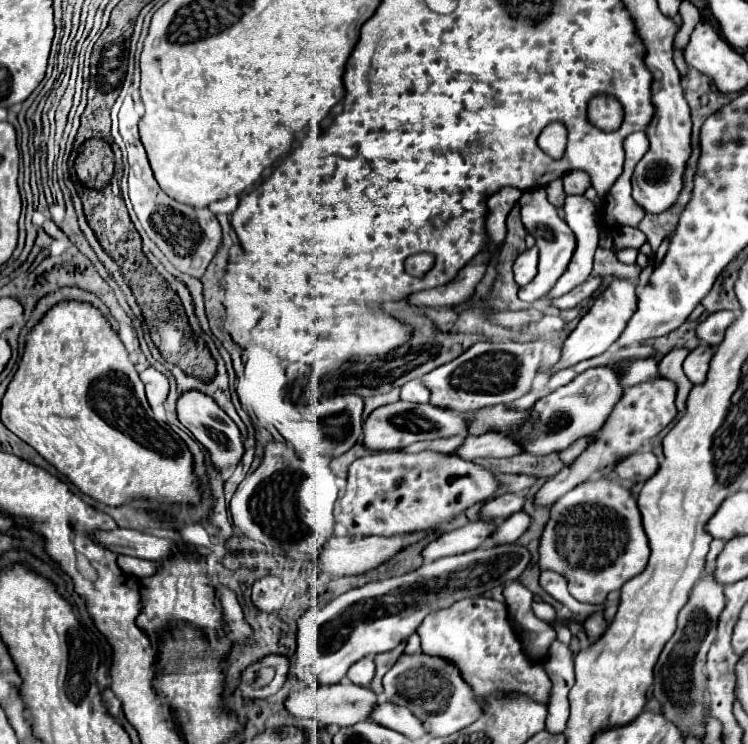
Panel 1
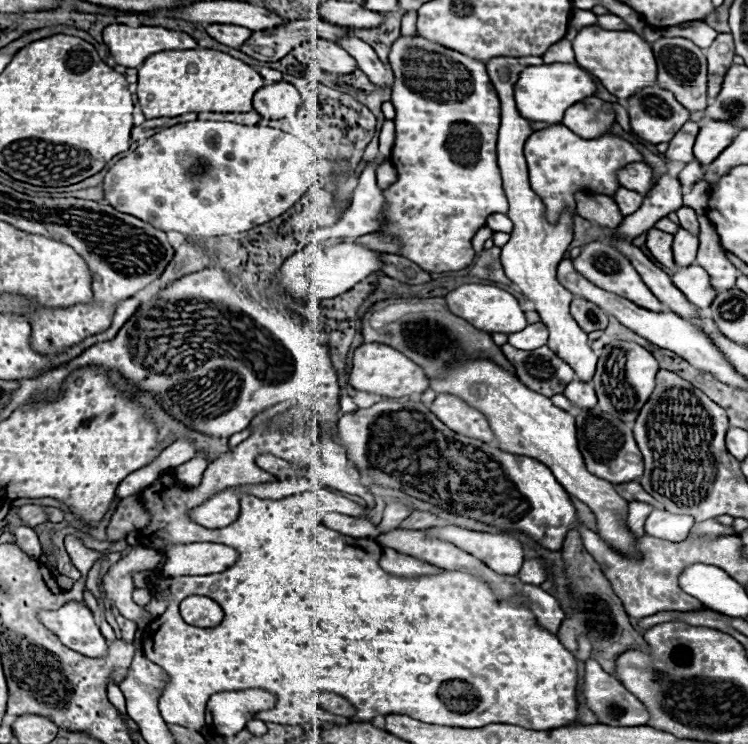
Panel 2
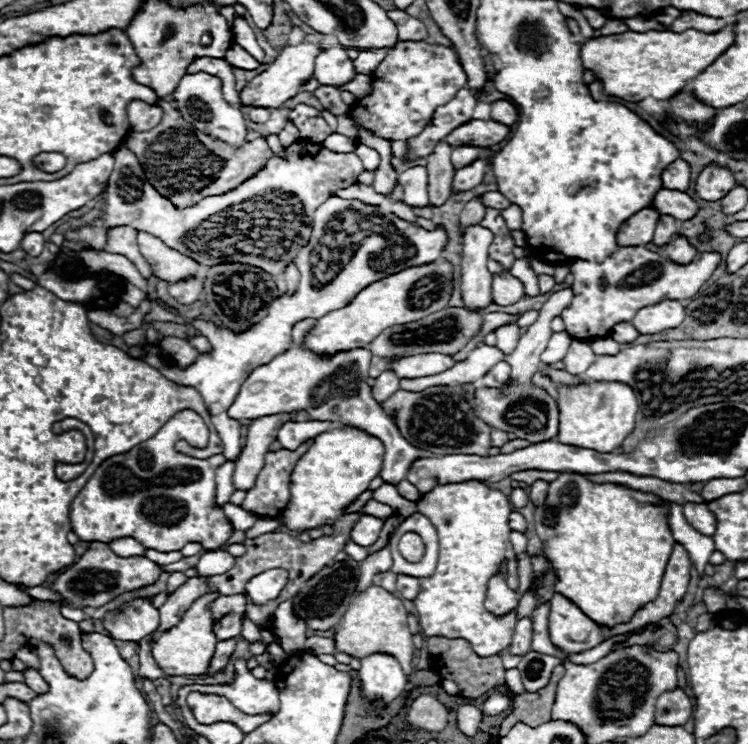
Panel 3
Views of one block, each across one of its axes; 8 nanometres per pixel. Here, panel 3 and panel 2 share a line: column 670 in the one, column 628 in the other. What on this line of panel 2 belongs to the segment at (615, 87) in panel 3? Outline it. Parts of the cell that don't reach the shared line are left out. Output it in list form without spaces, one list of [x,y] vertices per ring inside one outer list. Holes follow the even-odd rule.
[[[584,26],[578,30],[578,36],[574,38],[572,44],[576,52],[576,64],[580,64],[590,74],[594,74],[602,82],[602,86],[618,98],[630,98],[638,88],[644,88],[656,82],[654,52],[650,44],[644,42],[634,32],[604,30],[600,26]]]

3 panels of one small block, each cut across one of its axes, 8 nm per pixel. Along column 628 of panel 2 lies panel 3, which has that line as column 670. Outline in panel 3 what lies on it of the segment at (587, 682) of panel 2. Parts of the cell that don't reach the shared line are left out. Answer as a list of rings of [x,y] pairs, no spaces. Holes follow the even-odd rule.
[[[684,690],[666,692],[656,702],[656,724],[684,726],[692,718],[692,700]]]

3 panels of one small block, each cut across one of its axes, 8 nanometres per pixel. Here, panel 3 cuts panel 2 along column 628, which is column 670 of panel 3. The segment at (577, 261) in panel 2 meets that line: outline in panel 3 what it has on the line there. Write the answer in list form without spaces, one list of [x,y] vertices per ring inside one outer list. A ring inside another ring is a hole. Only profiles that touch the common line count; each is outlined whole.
[[[618,248],[604,262],[596,260],[572,260],[568,262],[574,276],[574,302],[560,316],[566,324],[566,332],[576,340],[590,340],[596,336],[608,336],[620,322],[630,322],[634,314],[662,300],[688,300],[700,286],[712,276],[720,264],[718,254],[702,254],[690,262],[690,266],[678,266],[662,254],[646,248]]]

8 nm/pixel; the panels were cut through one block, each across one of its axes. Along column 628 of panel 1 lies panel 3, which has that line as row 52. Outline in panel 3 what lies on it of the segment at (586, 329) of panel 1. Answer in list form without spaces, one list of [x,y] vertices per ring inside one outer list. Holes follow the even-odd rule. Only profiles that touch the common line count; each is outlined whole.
[[[300,44],[300,46],[284,46],[276,62],[268,66],[266,72],[252,78],[242,92],[240,92],[240,104],[242,106],[256,106],[256,108],[278,108],[282,106],[290,96],[296,96],[306,80],[312,78],[314,70],[314,58],[318,56],[320,44]]]

